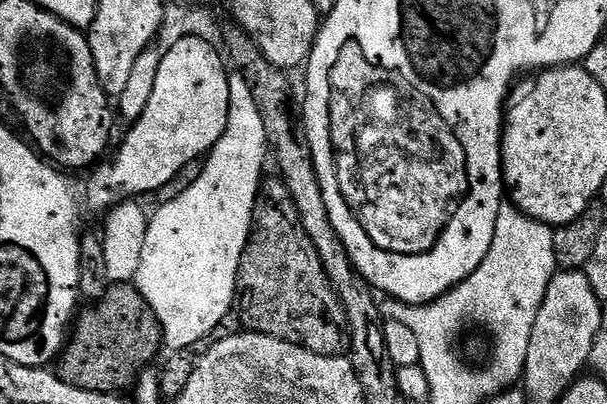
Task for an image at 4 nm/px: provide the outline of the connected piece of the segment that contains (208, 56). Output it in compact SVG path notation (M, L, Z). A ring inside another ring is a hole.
M190 37L163 52L158 80L154 80L154 96L150 96L146 112L127 127L128 135L121 140L112 162L105 161L91 171L88 198L101 212L140 196L136 194L162 189L195 158L203 159L216 147L222 132L226 132L230 112L229 71L225 59L221 55L220 59L216 51L217 47L203 37Z

